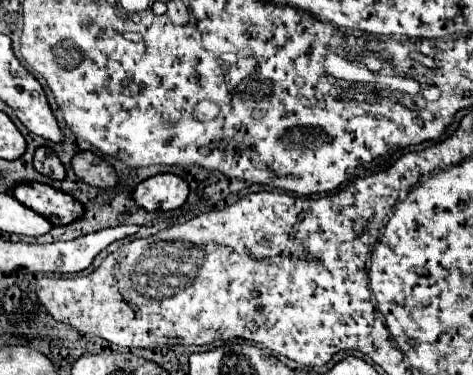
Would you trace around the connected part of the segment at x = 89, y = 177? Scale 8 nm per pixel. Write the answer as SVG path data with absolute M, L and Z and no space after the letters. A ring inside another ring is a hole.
M78 152L72 160L72 168L78 174L78 178L86 184L98 188L114 188L118 184L114 166L96 156L94 152Z

